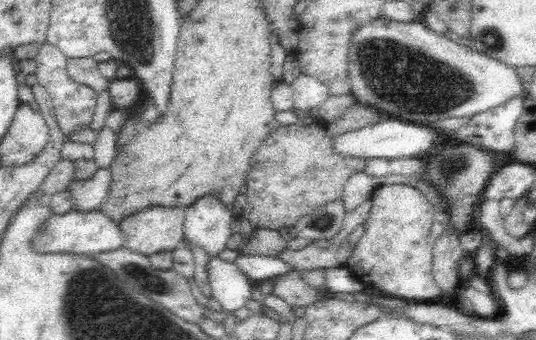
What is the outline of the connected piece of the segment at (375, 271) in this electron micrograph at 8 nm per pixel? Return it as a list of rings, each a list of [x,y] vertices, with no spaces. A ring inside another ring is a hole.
[[[409,184],[380,185],[371,194],[370,212],[362,224],[364,233],[344,266],[364,285],[383,294],[412,300],[428,300],[440,296],[433,277],[433,250],[436,239],[431,237],[430,228],[435,221],[434,215],[435,209],[417,188]]]

